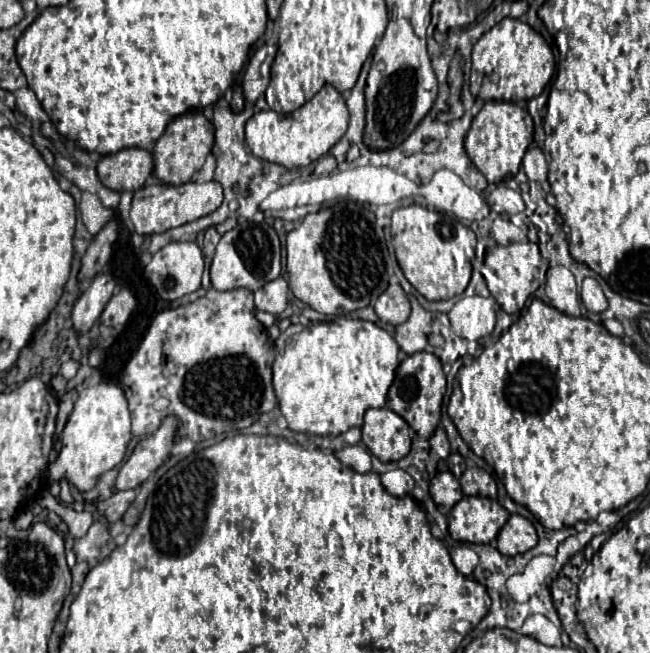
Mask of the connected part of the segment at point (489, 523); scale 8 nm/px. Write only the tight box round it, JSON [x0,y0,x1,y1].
[449,496,509,544]

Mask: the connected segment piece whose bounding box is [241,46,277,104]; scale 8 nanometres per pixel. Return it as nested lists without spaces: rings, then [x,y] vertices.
[[[262,46],[249,60],[243,74],[243,84],[241,84],[243,96],[247,102],[255,104],[257,98],[265,92],[269,84],[269,68],[275,58],[275,52],[277,52],[277,46]]]

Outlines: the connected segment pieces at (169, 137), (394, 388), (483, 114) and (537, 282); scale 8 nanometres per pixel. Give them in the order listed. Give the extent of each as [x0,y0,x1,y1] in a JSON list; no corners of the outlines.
[[151,112,213,186],[387,352,445,438],[465,100,533,184],[481,242,547,314]]

